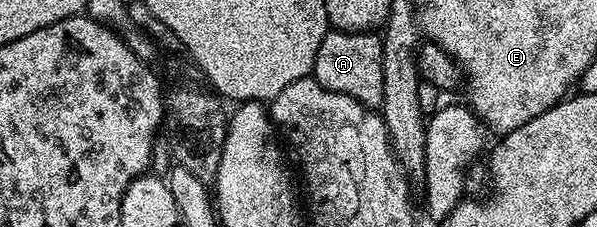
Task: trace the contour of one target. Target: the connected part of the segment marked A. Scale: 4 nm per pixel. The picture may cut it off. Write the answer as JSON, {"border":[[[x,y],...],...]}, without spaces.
{"border":[[[330,31],[315,55],[314,81],[336,93],[351,95],[359,103],[379,107],[383,103],[383,51],[381,37],[373,31]]]}

